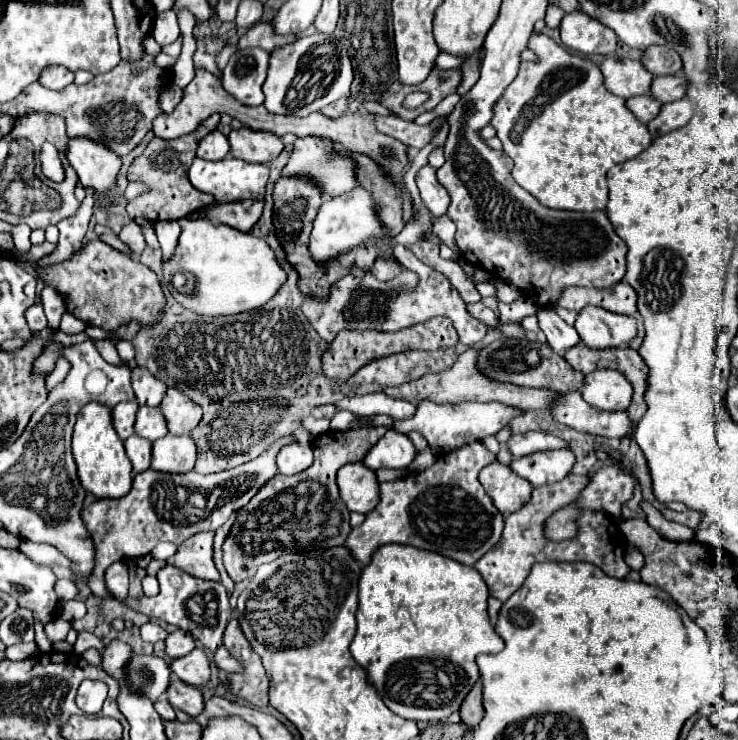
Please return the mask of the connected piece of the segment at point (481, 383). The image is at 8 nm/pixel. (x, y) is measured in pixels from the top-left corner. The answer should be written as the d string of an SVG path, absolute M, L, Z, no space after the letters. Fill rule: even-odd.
M468 349L464 351L458 361L446 369L444 373L434 373L434 377L422 377L422 381L414 381L414 385L400 385L398 389L386 389L386 393L390 397L398 397L398 399L406 399L411 403L420 401L420 397L430 397L432 401L438 403L462 403L462 401L500 401L504 405L510 407L520 407L520 409L540 409L546 411L546 405L550 405L550 397L558 397L558 393L554 391L546 391L546 389L530 389L530 387L518 387L518 385L510 385L510 383L502 383L502 381L494 381L488 379L486 375L480 373L480 369L476 367L476 357L478 351L476 349Z

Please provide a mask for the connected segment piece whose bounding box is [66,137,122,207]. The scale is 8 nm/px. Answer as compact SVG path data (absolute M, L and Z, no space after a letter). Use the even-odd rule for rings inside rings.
M72 137L68 139L66 159L78 173L82 185L92 185L102 195L102 205L108 205L108 193L112 191L116 173L120 169L120 157L106 145L88 139Z

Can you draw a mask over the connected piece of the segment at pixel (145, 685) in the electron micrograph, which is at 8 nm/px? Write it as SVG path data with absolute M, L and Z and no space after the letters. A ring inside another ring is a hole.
M134 655L134 661L130 661L130 685L134 685L134 689L142 689L146 697L156 701L156 697L166 691L168 683L170 669L164 659L154 655Z

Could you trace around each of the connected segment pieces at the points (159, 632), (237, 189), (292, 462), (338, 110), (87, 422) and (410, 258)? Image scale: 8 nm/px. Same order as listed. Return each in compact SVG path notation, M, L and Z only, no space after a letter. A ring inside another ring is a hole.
M148 621L148 623L144 623L142 627L140 627L140 633L142 633L142 639L146 641L146 643L156 643L156 641L164 641L166 637L168 637L168 633L166 633L166 629L162 629L158 623L152 623L152 621Z
M196 157L188 171L188 179L202 193L210 193L216 199L216 203L228 203L236 199L262 199L268 173L270 173L270 165L244 163L234 157L226 157L224 161L204 161Z
M292 443L280 449L278 453L278 469L282 475L296 475L306 471L314 461L312 447L310 445L300 445Z
M338 99L338 101L330 103L326 109L322 109L322 113L328 117L340 117L340 115L344 115L346 109L348 109L348 99Z
M90 401L76 417L74 435L72 435L72 451L78 465L78 477L86 491L94 493L98 499L110 497L118 499L132 489L132 463L124 451L124 443L114 431L112 425L112 409L106 405L98 405Z
M396 245L394 249L396 259L418 273L420 283L418 283L418 293L414 297L398 297L398 293L390 293L386 285L382 285L372 273L364 273L364 277L344 277L344 281L338 281L330 289L330 297L326 301L314 301L314 297L306 297L302 303L302 313L306 315L308 323L314 327L314 331L326 341L332 343L338 331L342 329L378 329L378 331L400 331L404 327L412 327L418 323L424 323L432 317L448 317L458 335L460 343L464 345L474 345L486 335L486 325L474 319L468 311L464 301L460 299L458 291L438 273L436 269L430 269L422 261L414 257L412 251L408 251L404 245Z

